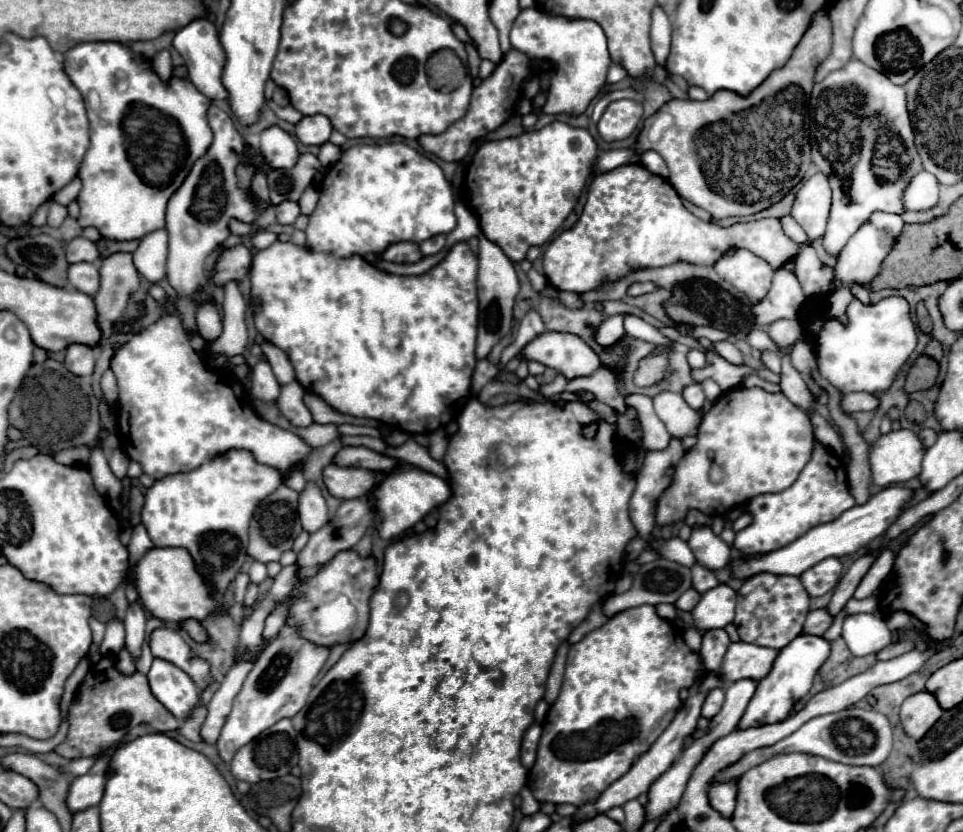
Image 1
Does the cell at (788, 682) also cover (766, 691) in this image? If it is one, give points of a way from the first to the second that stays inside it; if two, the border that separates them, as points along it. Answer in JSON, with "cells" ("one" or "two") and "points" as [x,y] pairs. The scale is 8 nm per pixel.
{"cells":"one","points":[[770,696]]}

